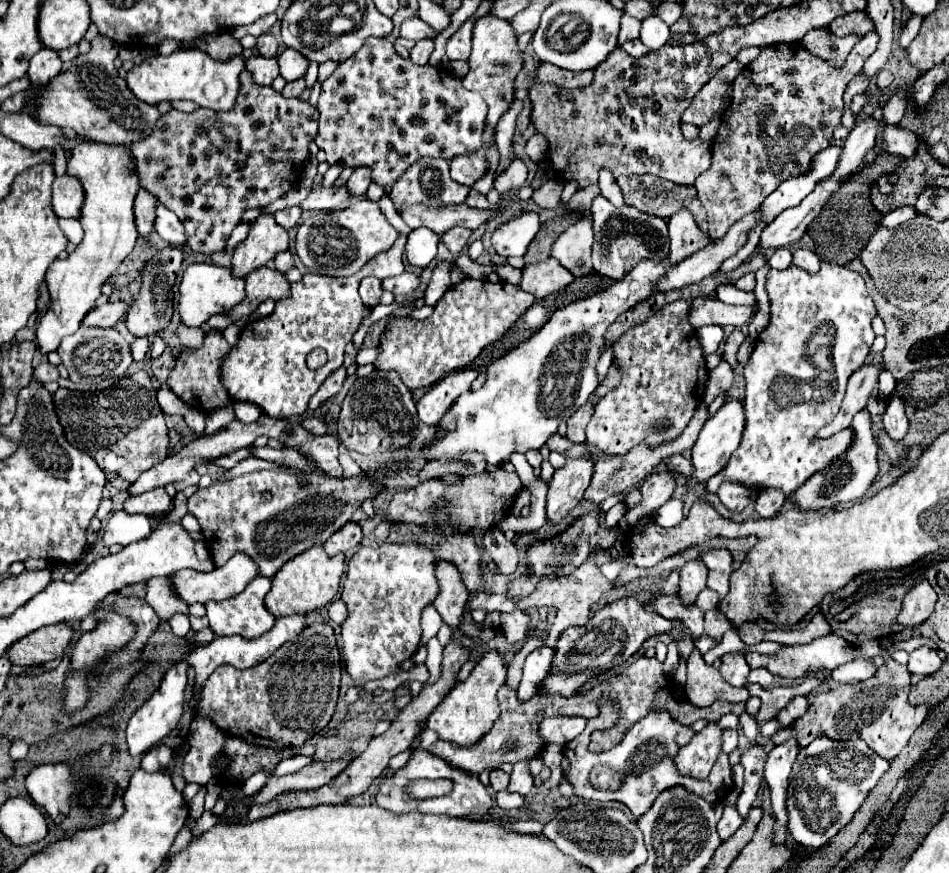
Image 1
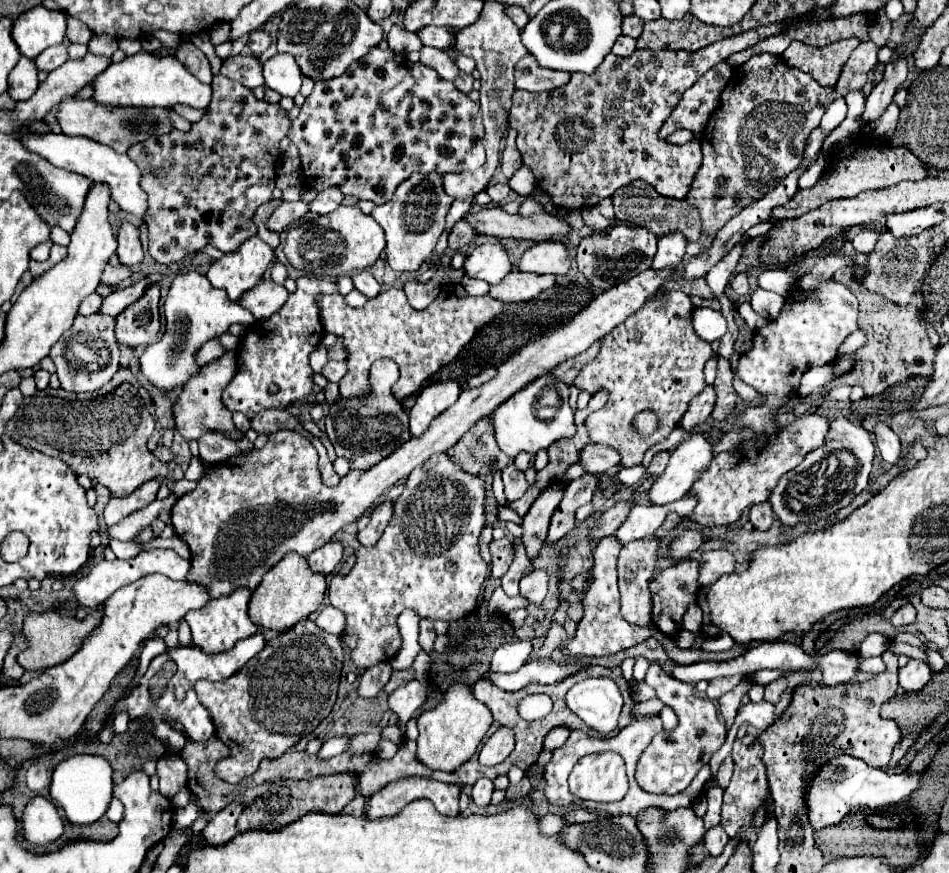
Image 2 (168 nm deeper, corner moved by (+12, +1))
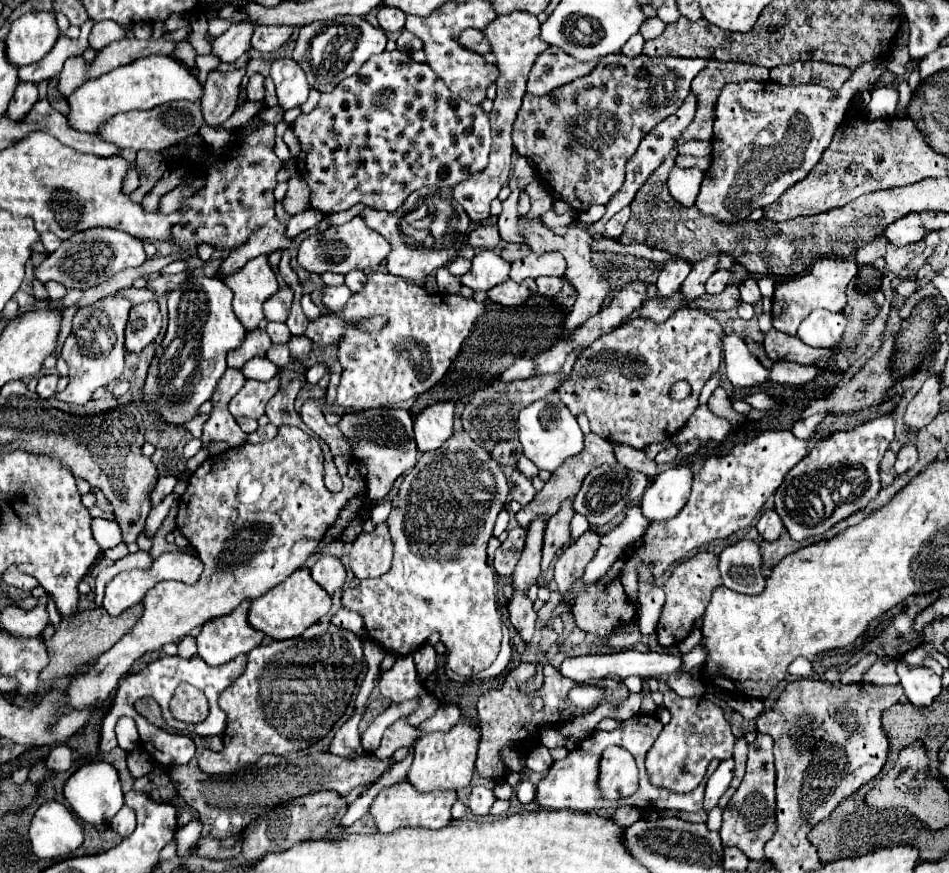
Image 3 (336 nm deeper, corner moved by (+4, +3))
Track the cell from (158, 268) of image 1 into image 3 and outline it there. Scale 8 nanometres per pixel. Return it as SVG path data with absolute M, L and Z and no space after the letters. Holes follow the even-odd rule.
M142 302L132 306L130 320L126 326L126 350L142 352L144 346L152 344L162 328L162 314L158 302Z

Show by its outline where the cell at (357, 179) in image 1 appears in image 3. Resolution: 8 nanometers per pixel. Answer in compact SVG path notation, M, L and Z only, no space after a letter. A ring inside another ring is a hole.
M308 208L308 210L304 210L304 212L298 212L298 214L294 214L294 216L290 218L290 224L288 224L286 234L294 238L294 236L298 236L300 232L318 226L318 224L322 222L322 218L324 218L324 214L320 214L318 210L312 210L312 208Z

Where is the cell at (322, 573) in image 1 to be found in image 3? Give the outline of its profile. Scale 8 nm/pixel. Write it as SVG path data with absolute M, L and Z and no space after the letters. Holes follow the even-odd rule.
M300 568L290 574L284 582L280 582L280 586L274 586L272 590L268 590L268 594L252 600L248 622L252 624L252 628L264 632L274 640L286 640L292 636L300 636L310 624L320 622L330 612L330 606L332 598L324 594L324 590L316 586L316 582L312 582L310 570Z

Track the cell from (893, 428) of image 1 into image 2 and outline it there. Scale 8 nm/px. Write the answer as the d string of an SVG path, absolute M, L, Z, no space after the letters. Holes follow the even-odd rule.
M878 422L876 424L876 444L880 448L880 454L882 458L888 462L888 464L896 464L900 460L900 438L898 434L884 422Z

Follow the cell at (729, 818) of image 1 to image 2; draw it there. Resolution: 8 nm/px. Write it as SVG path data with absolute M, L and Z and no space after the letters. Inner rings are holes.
M716 826L716 828L712 828L712 832L706 832L704 842L706 842L706 848L708 848L710 856L720 856L726 842L728 842L728 834L724 832L724 828Z

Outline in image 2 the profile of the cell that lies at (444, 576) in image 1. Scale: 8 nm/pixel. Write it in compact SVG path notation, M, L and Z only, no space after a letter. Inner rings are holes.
M420 620L420 636L418 636L418 644L422 646L422 650L424 650L424 652L432 652L434 640L436 640L434 622L432 622L432 620Z

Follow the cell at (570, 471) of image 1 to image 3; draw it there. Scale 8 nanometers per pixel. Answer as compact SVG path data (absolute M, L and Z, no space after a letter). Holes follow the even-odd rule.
M536 518L528 526L526 546L522 550L522 558L516 564L512 574L512 588L526 592L530 584L534 584L540 576L540 560L542 560L542 546L544 546L544 526L548 518Z

